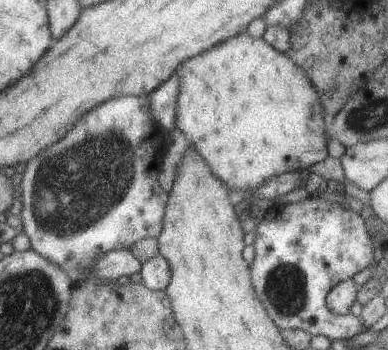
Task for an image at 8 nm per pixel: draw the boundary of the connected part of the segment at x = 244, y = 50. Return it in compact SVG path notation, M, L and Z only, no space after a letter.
M247 33L233 35L225 40L221 45L215 45L207 49L205 53L197 54L186 59L177 69L179 75L179 97L176 101L176 116L174 122L176 127L187 137L188 145L193 146L197 154L205 160L210 170L224 183L227 189L241 192L253 192L263 182L295 170L304 170L311 167L314 163L323 161L327 157L326 133L324 124L326 117L322 113L320 101L312 83L306 73L295 65L292 59L285 54L275 51L273 46L265 43L261 38L252 38Z

